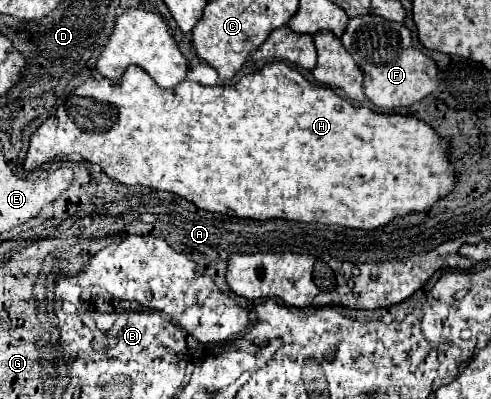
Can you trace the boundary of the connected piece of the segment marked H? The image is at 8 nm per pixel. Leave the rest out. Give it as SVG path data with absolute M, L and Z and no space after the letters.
M272 61L266 63L260 71L244 75L234 85L216 85L216 87L204 87L192 81L182 81L174 89L162 89L152 81L148 73L140 67L128 67L124 73L124 79L120 83L110 79L88 79L84 85L80 85L74 93L68 95L66 103L56 109L56 113L42 123L42 127L32 135L30 149L24 161L26 171L36 171L50 159L58 155L72 155L78 153L84 161L96 163L108 177L116 179L124 185L142 185L150 189L170 191L186 201L194 203L196 207L212 213L224 213L234 217L248 217L256 221L266 219L290 219L290 221L302 221L302 223L322 223L322 225L342 225L348 229L378 229L382 225L388 225L396 217L406 217L410 213L428 211L438 199L446 197L458 183L456 171L450 163L450 145L424 121L414 119L410 115L382 115L374 113L368 107L356 107L350 101L336 95L330 87L314 85L306 81L296 69L288 67L284 61Z

